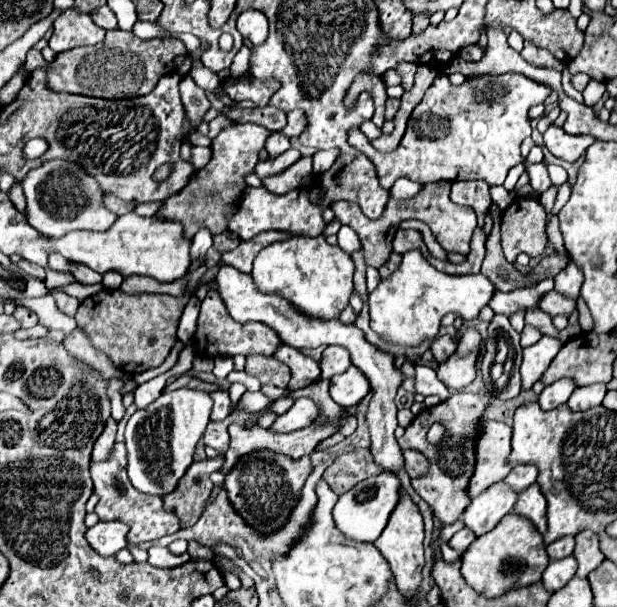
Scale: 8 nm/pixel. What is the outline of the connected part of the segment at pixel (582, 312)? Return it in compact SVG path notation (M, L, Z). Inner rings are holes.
M579 297L577 299L577 310L579 313L578 323L583 332L590 332L593 329L593 318L590 313L589 308L587 307L587 303L585 303L585 299Z

